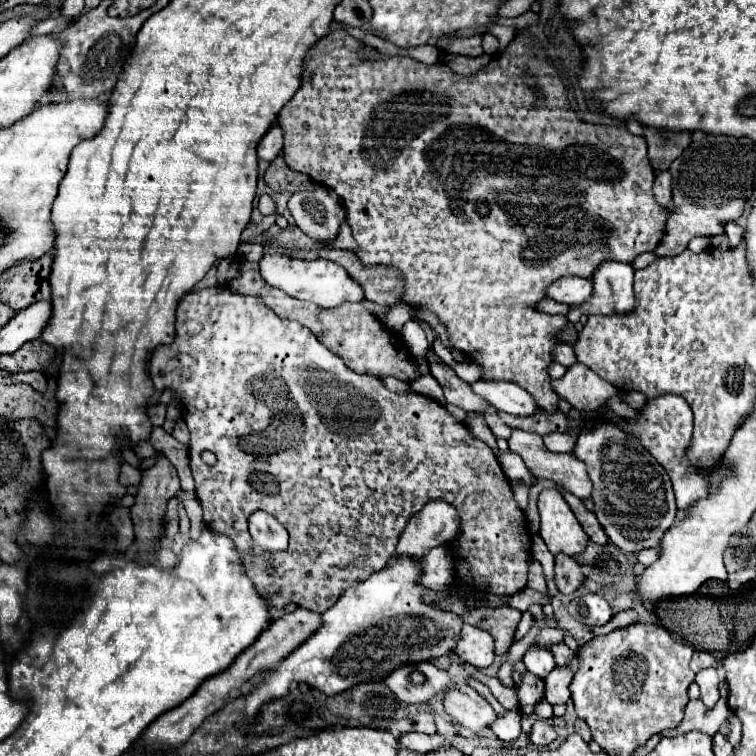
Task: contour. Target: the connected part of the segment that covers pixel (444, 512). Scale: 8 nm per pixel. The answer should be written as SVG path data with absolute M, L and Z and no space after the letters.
M431 502L407 522L393 556L409 556L411 560L421 560L431 548L453 540L457 530L457 510L445 502Z

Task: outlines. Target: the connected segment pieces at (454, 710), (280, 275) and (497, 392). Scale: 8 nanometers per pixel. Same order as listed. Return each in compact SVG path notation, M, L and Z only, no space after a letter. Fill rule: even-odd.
M455 684L455 688L445 692L443 706L453 720L475 732L487 728L497 718L491 704L467 684Z
M263 240L259 244L263 246L263 258L259 260L259 270L261 270L263 280L267 284L271 284L273 288L283 290L285 294L289 294L297 300L313 302L321 308L333 308L343 302L361 302L363 300L361 286L355 284L351 280L351 276L347 274L347 270L341 268L339 264L335 264L331 260L323 260L323 258L317 258L317 260L293 258L291 250L287 250L277 240Z
M477 380L471 384L471 388L499 412L513 416L531 416L539 410L533 396L509 380Z

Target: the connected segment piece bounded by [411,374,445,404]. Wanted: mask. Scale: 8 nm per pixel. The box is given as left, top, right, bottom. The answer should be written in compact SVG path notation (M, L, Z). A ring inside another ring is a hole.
M427 374L427 376L421 376L421 380L415 380L415 382L411 382L411 388L419 394L423 394L423 396L427 396L427 398L431 398L431 400L435 400L435 402L439 402L439 404L445 404L445 398L443 398L443 390L441 390L441 386L439 386L439 382L431 376L431 374Z

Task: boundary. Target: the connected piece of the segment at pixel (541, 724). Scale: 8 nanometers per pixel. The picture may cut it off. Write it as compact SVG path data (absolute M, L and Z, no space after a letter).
M537 720L537 722L533 724L533 730L531 730L531 744L545 748L545 746L549 746L555 738L557 738L555 728L553 728L547 720Z

